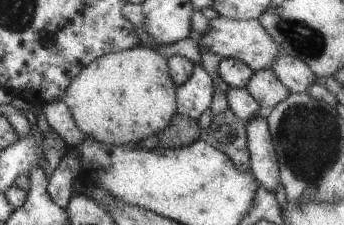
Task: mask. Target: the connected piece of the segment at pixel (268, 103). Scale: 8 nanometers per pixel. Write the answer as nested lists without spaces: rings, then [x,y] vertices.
[[[271,70],[254,71],[245,88],[266,113],[291,93]]]

